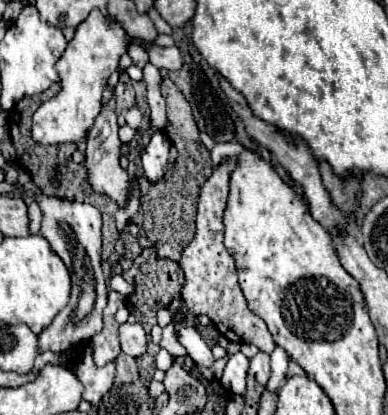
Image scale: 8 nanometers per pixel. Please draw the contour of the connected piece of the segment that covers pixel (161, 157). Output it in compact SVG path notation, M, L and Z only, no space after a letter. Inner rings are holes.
M164 131L152 133L150 143L146 145L142 153L142 169L144 177L150 183L158 183L164 177L164 169L168 163L168 151L170 151L170 139Z

